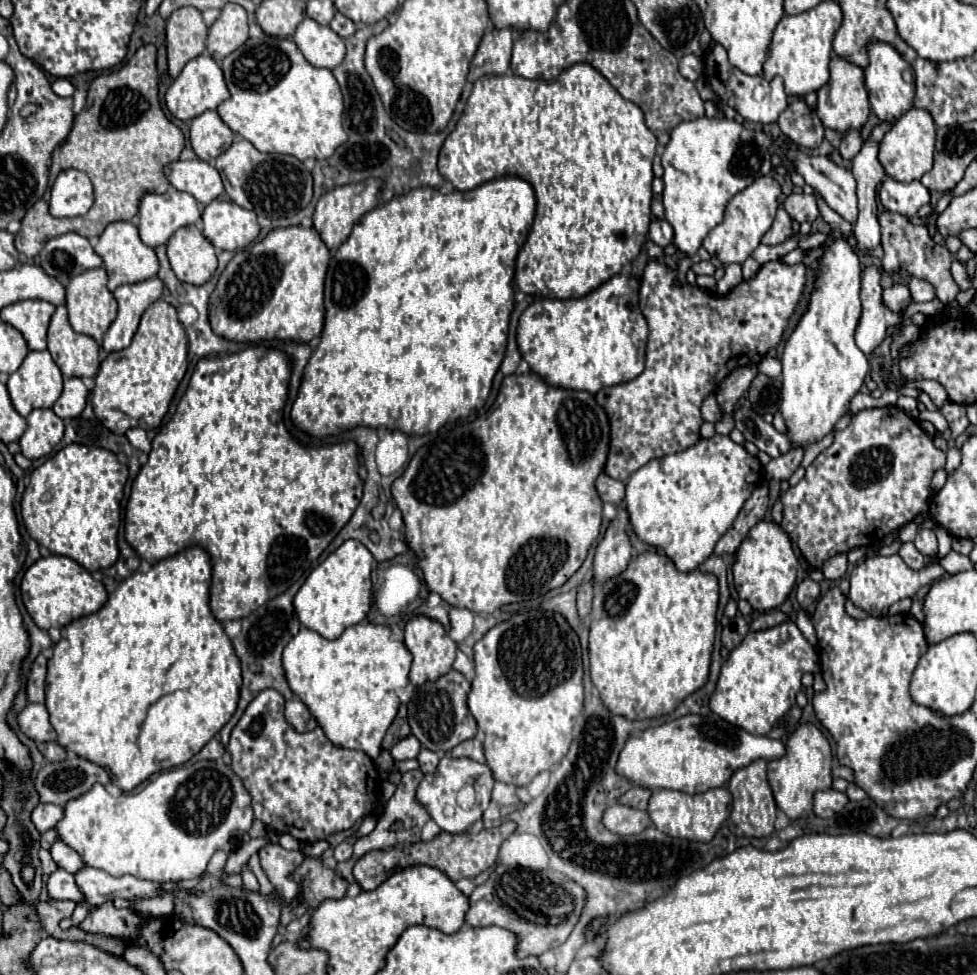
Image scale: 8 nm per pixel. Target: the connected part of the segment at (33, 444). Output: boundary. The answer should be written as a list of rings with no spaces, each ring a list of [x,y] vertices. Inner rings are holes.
[[[35,409],[27,417],[27,429],[19,439],[21,453],[35,461],[53,451],[53,447],[63,439],[63,421],[51,409]]]

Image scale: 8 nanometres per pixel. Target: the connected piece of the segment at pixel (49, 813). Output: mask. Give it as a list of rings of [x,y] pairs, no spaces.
[[[41,803],[31,813],[31,821],[35,823],[35,827],[41,833],[45,833],[47,829],[55,827],[57,821],[61,821],[61,817],[63,817],[63,807],[61,805],[53,805],[53,803]]]

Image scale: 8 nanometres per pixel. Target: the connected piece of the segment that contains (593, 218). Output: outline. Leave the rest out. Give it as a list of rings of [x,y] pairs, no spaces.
[[[575,63],[569,69],[565,69],[555,81],[525,79],[515,73],[487,75],[487,77],[481,77],[479,81],[475,81],[473,91],[465,103],[465,109],[457,121],[455,131],[445,139],[445,143],[441,147],[439,171],[459,191],[475,189],[477,185],[481,185],[489,179],[503,177],[503,175],[517,175],[517,177],[529,181],[535,189],[535,197],[537,197],[537,215],[535,215],[531,233],[517,255],[515,283],[527,295],[537,293],[537,295],[545,295],[545,297],[569,299],[569,297],[583,297],[585,293],[593,291],[597,285],[605,283],[609,277],[621,273],[627,267],[627,263],[631,263],[637,257],[637,253],[641,251],[641,247],[645,245],[647,235],[649,235],[649,221],[651,221],[651,201],[653,201],[651,161],[655,157],[655,149],[657,149],[657,137],[645,125],[645,115],[641,113],[641,109],[637,105],[633,105],[631,101],[625,101],[617,93],[617,89],[613,89],[613,85],[609,85],[609,81],[605,81],[605,77],[597,69],[593,69],[587,63]]]

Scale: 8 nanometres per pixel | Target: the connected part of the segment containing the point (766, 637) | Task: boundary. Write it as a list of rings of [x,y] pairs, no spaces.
[[[783,621],[771,629],[749,633],[723,663],[709,707],[721,719],[753,735],[767,735],[795,701],[805,673],[817,673],[819,659],[815,647],[803,637],[793,621]]]

